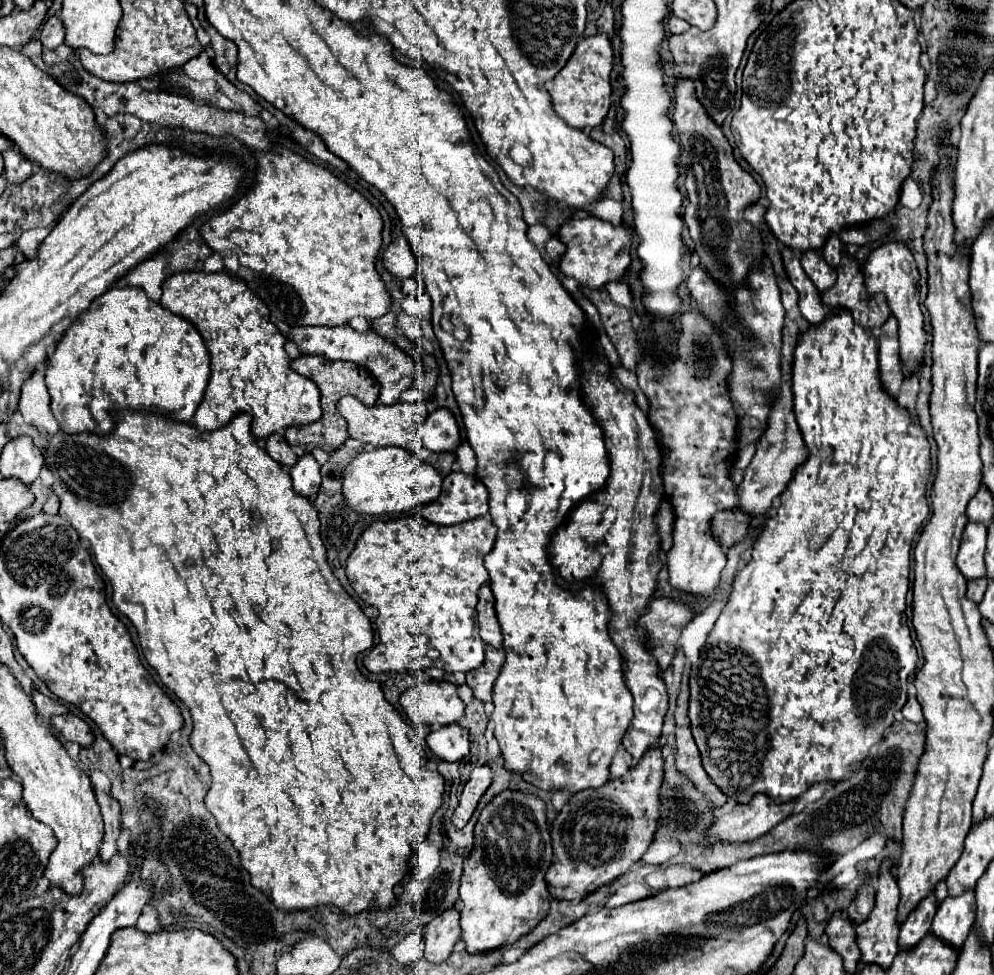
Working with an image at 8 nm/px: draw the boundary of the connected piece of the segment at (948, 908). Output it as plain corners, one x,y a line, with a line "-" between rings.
965,892
957,898
947,896
933,918
931,932
959,952
971,932
973,922
975,922
975,894

